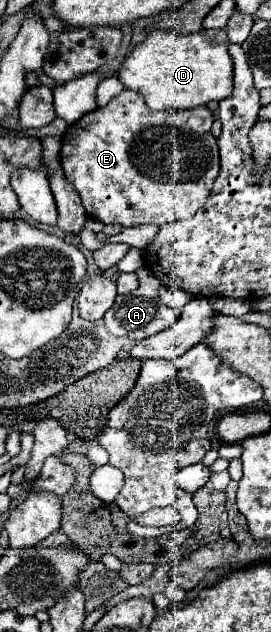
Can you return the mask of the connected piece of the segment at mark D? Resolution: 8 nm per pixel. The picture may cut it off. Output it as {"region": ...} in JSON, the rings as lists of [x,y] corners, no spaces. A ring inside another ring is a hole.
{"region":[[[157,29],[129,53],[119,69],[119,79],[127,89],[141,93],[155,111],[183,111],[207,105],[209,101],[221,101],[233,93],[229,45],[231,41],[223,29],[201,29],[189,35]]]}

